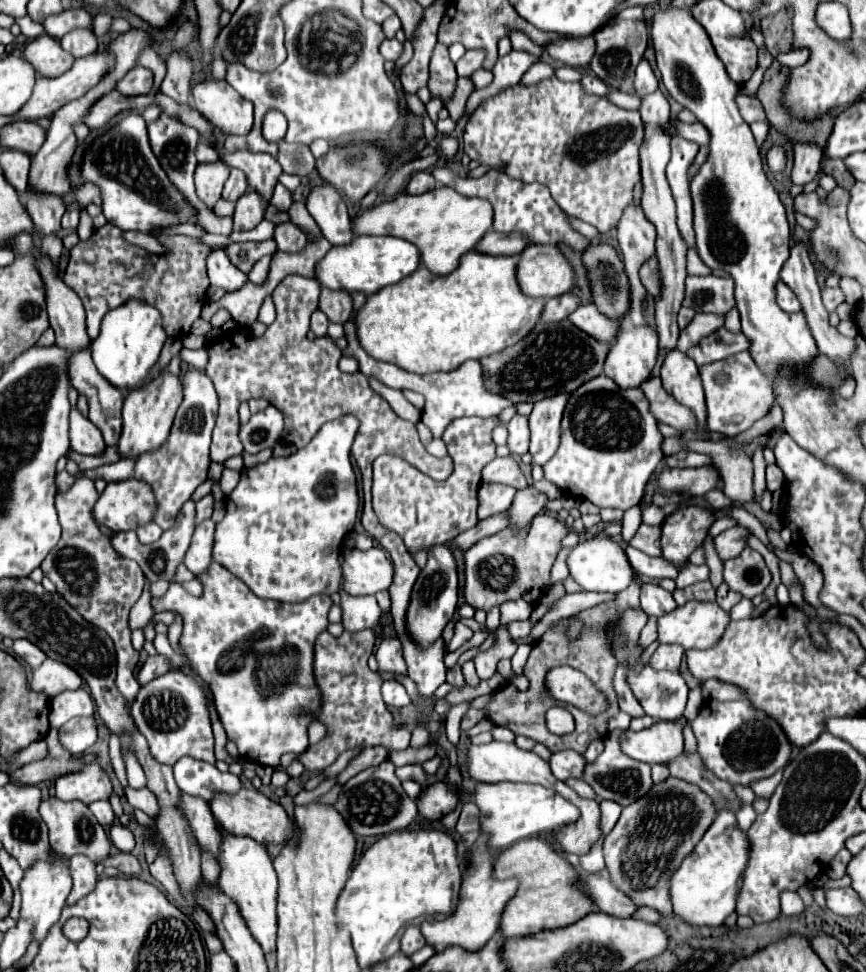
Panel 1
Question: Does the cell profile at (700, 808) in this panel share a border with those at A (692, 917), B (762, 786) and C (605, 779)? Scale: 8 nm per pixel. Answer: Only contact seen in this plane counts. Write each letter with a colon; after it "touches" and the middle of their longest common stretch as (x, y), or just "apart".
A: touches (683, 860)
B: apart
C: touches (639, 798)

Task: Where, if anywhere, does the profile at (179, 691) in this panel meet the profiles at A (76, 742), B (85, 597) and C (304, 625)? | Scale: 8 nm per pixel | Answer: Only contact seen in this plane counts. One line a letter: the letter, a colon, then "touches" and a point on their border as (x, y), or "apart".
A: apart
B: touches (134, 697)
C: touches (203, 683)

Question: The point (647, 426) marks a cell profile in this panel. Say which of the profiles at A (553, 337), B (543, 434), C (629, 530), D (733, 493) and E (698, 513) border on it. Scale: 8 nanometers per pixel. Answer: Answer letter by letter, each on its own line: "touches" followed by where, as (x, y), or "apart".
A: touches (585, 382)
B: touches (560, 430)
C: touches (630, 506)
D: touches (661, 447)
E: apart

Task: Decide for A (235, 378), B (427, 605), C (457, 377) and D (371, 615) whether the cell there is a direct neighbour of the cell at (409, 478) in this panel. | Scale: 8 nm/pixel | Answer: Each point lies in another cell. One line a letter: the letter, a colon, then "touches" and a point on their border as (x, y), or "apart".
A: touches (417, 470)
B: touches (439, 544)
C: touches (466, 416)
D: apart

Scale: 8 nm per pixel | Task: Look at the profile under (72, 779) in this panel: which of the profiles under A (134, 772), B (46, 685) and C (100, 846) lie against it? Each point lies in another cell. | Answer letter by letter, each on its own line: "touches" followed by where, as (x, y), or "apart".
A: apart
B: apart
C: touches (71, 799)

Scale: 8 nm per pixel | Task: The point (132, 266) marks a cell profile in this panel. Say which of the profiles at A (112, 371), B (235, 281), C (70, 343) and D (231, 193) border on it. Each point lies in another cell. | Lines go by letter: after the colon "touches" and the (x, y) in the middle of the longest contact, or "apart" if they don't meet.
A: touches (125, 302)
B: touches (206, 266)
C: touches (81, 302)
D: apart

